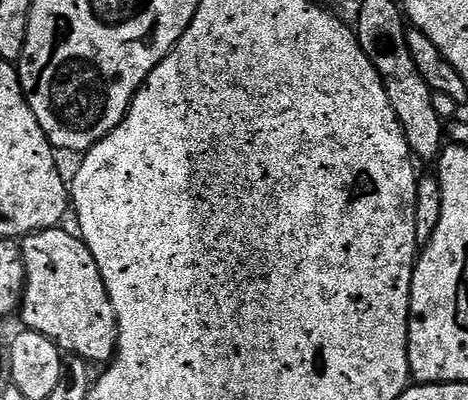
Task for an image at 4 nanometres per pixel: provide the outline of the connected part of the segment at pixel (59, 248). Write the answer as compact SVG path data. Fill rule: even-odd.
M64 226L23 237L20 253L26 266L24 299L18 305L21 325L53 340L61 353L80 356L92 366L107 365L116 355L118 326L94 254L79 235L71 236Z

